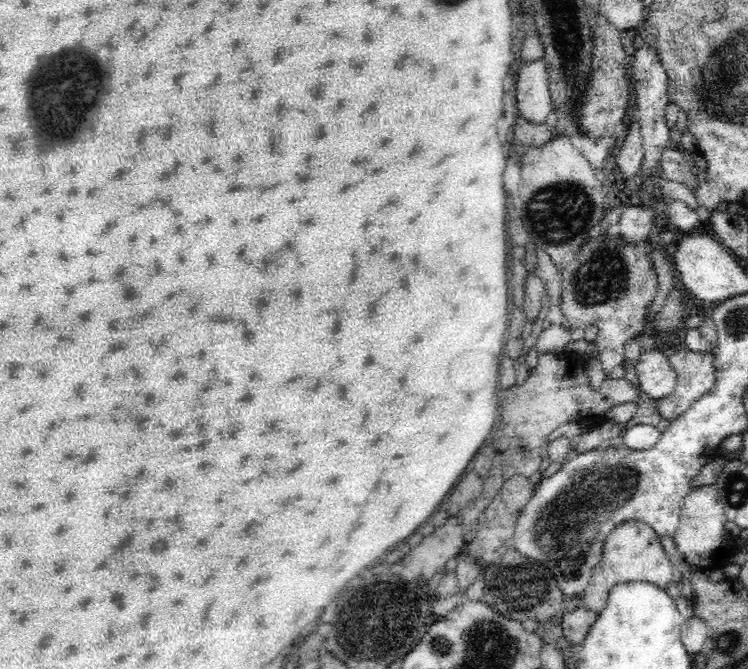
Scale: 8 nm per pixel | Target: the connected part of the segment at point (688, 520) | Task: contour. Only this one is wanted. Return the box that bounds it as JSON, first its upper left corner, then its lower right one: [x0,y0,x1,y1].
[674,484,732,570]

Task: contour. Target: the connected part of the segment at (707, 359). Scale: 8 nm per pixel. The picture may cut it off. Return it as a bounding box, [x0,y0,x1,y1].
[658,318,718,420]

